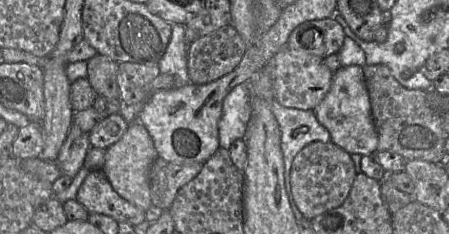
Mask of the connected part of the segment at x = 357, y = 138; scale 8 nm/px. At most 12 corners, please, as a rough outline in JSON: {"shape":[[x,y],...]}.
{"shape":[[341,66],[314,108],[350,155],[377,153],[363,67]]}

